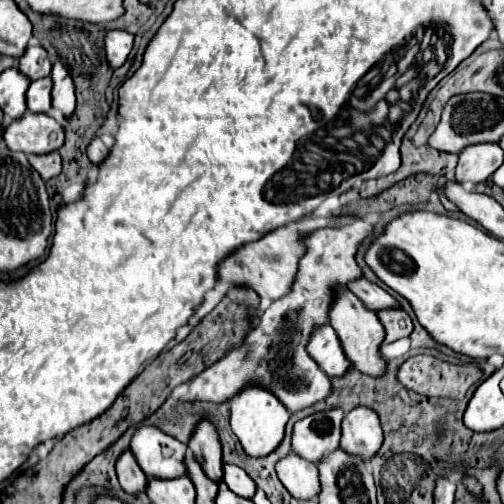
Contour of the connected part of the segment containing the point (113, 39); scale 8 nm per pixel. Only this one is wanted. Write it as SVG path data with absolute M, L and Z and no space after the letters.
M111 30L105 36L105 50L107 50L107 60L113 68L121 68L133 48L133 36L123 30Z

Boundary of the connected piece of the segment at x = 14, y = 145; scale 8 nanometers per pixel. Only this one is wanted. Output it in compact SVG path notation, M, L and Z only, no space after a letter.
M27 112L5 128L3 138L13 152L49 154L63 146L63 126L47 114Z

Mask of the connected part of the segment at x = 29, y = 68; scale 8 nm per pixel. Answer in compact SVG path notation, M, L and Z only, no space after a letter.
M27 46L19 60L19 72L29 80L39 80L51 74L51 62L41 46Z

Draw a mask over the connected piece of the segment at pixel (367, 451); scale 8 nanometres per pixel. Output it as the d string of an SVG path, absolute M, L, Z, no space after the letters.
M367 406L353 408L343 418L341 448L349 454L359 454L369 460L383 444L383 430L375 410Z

